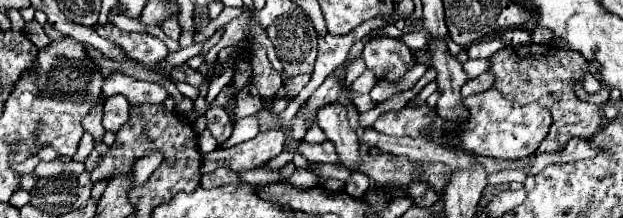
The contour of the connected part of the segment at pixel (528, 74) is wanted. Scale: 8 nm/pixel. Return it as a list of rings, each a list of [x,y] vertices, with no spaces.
[[[526,44],[526,46],[506,46],[488,58],[490,70],[494,74],[494,88],[508,96],[516,104],[544,104],[552,114],[552,126],[548,136],[542,140],[534,156],[544,152],[560,152],[566,142],[574,136],[592,138],[604,124],[602,108],[580,100],[574,92],[574,86],[584,82],[584,76],[590,72],[588,60],[572,50],[558,50],[552,44]]]

